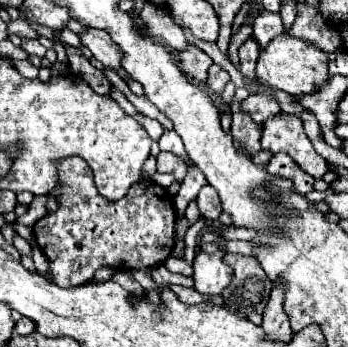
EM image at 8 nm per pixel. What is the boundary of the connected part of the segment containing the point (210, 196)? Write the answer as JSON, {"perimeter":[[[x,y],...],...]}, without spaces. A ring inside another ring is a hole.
{"perimeter":[[[205,185],[199,195],[197,195],[197,205],[203,217],[207,219],[217,219],[221,213],[221,199],[217,195],[217,191],[213,191],[211,185]]]}

